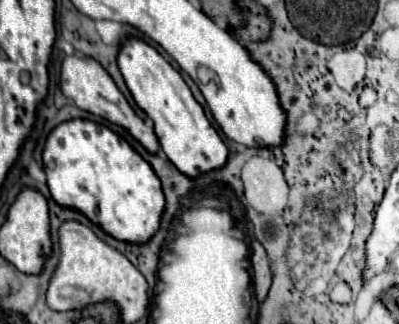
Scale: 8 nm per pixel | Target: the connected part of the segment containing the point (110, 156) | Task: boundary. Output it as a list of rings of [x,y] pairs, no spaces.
[[[85,119],[57,125],[47,137],[43,167],[55,203],[93,219],[107,235],[129,245],[143,245],[159,231],[165,213],[161,181],[149,163],[109,127]]]

